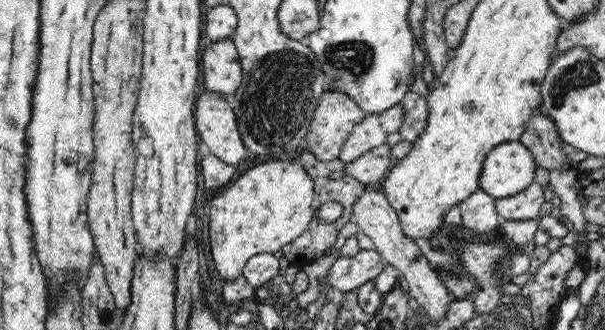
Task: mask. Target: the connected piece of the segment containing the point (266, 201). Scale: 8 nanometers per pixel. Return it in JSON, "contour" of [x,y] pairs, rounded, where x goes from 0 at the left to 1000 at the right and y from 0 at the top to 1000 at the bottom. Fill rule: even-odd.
{"contour":[[[489,485],[433,488],[410,512],[369,585],[357,588],[347,615],[342,715],[347,767],[355,815],[365,845],[382,852],[400,833],[407,794],[425,767],[455,767],[469,742],[481,736],[507,700],[512,670],[521,661],[516,627],[519,606],[519,548],[502,515],[499,494]]]}

